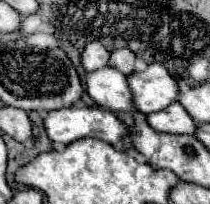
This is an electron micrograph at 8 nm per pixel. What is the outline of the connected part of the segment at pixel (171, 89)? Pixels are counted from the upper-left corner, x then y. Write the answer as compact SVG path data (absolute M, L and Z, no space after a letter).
M152 63L144 71L130 73L128 85L134 107L144 115L166 109L178 99L178 81L170 77L160 63Z

